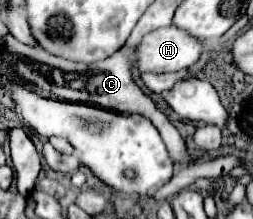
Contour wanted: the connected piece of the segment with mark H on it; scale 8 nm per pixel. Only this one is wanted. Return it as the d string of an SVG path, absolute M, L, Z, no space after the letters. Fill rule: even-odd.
M170 25L142 37L142 41L136 45L136 67L138 71L152 73L180 71L194 65L202 51L202 41Z

